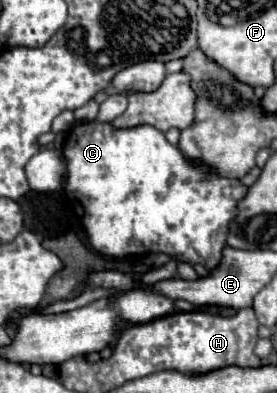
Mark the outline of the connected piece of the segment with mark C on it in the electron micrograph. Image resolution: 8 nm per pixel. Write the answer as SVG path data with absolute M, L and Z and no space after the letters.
M82 122L76 124L66 140L64 146L64 160L66 160L66 168L68 168L68 178L66 178L66 186L64 192L68 196L68 200L78 200L82 204L82 224L86 228L86 236L88 242L92 244L94 250L98 250L104 256L114 256L114 258L122 258L132 254L132 250L138 246L138 250L148 250L148 252L166 252L178 260L184 260L188 264L202 264L204 268L216 268L222 256L222 248L226 246L226 232L228 232L228 224L230 220L236 216L236 204L238 200L246 194L246 186L240 184L240 180L228 180L228 178L220 178L212 172L208 172L204 166L200 164L190 164L176 146L168 144L168 140L164 138L164 134L152 126L136 126L136 128L114 128L110 122Z

